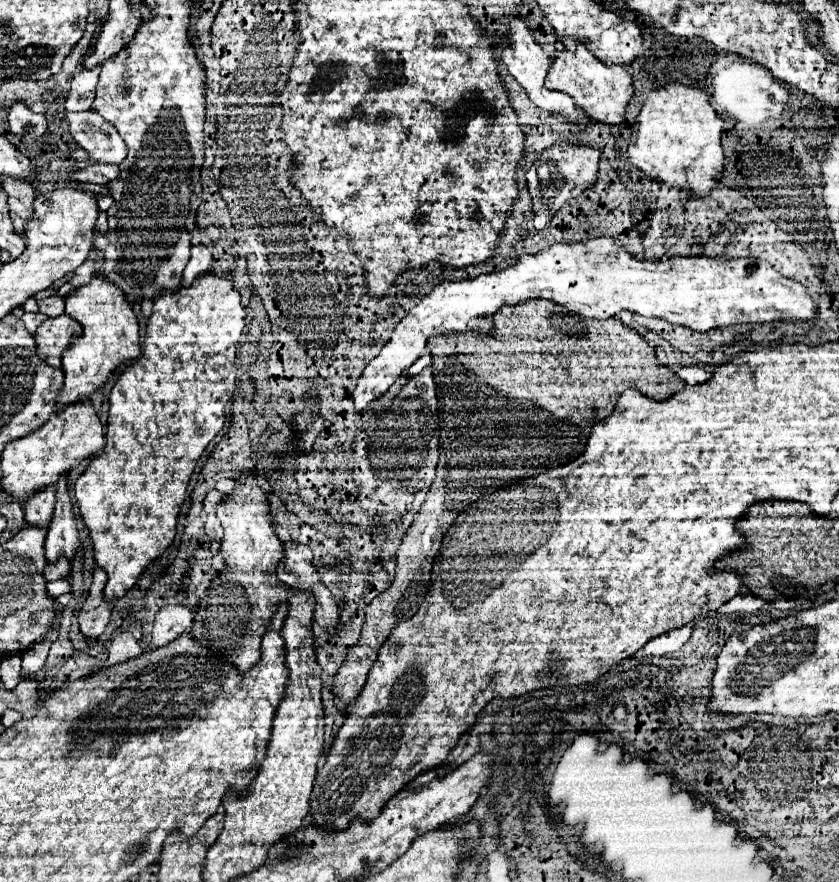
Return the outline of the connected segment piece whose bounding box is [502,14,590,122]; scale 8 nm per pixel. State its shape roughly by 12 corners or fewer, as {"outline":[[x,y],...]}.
{"outline":[[504,16],[502,62],[536,106],[588,122],[572,98],[544,86],[552,60],[522,16]]}

